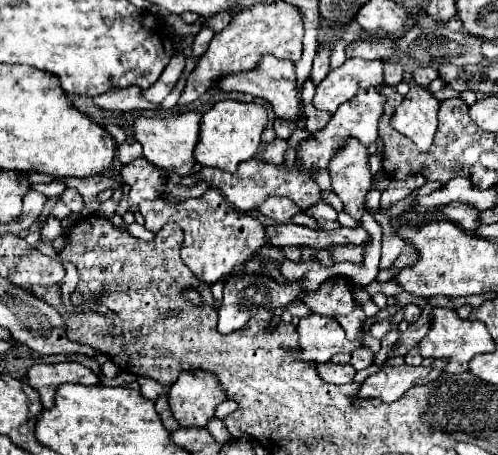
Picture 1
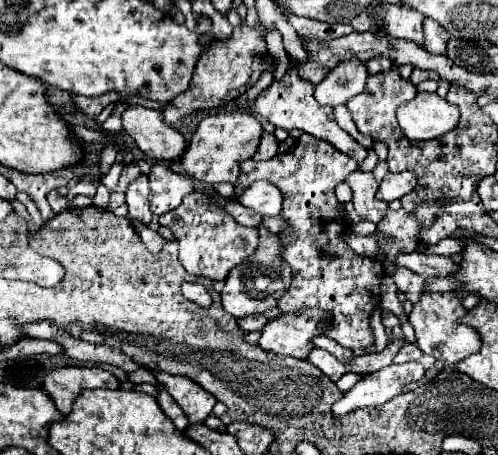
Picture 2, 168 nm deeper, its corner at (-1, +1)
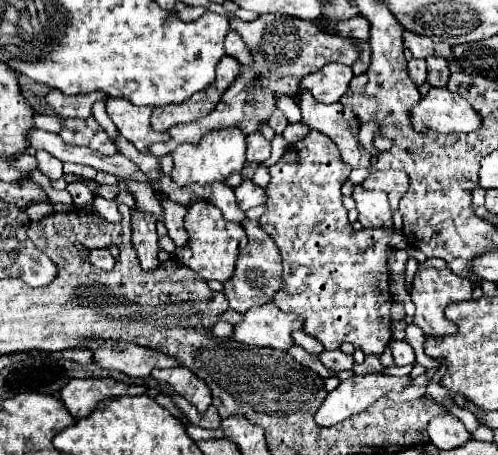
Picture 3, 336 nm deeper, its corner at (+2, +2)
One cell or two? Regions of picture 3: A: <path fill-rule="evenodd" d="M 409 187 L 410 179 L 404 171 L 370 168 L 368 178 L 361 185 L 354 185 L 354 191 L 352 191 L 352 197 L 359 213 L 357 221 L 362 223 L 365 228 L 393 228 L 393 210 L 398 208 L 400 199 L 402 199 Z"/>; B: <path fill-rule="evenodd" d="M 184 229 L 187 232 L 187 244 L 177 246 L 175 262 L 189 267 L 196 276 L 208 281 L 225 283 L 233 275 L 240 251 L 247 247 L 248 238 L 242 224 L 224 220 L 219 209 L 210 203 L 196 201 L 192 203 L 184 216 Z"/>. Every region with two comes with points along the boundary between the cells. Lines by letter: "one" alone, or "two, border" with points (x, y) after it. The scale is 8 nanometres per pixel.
A: two, border (361, 185), (367, 189), (380, 189), (387, 197), (392, 210)
B: one

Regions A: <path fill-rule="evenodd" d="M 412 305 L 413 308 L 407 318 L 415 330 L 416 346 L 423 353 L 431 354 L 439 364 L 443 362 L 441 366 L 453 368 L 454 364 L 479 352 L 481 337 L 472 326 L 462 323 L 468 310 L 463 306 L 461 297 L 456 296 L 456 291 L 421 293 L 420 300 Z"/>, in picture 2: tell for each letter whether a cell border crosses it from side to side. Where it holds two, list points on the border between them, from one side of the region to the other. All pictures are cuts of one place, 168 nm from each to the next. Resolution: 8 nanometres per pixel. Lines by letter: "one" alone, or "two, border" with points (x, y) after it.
A: one

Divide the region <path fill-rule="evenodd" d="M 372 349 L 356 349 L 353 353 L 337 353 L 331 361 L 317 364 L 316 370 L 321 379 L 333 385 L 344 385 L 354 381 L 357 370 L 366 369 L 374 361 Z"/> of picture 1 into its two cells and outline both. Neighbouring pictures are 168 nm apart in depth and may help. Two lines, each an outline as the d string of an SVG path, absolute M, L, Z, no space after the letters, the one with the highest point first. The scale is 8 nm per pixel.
M361 348L356 349L356 351L349 354L337 353L336 355L333 355L331 360L336 364L349 364L352 365L354 369L362 370L372 365L374 358L372 349Z
M332 360L324 364L317 364L316 370L321 379L333 385L344 385L354 381L357 369L349 364L336 364Z

